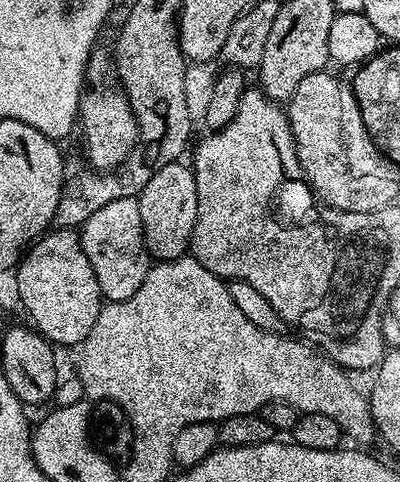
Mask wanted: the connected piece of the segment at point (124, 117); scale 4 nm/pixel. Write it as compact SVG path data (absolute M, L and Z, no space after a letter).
M91 56L88 66L88 81L92 86L98 89L87 88L82 94L81 101L78 102L78 121L80 122L80 133L82 129L82 145L86 148L85 160L99 171L109 171L115 169L118 164L124 160L130 153L130 148L138 142L138 121L134 118L134 112L130 106L130 100L127 99L121 88L102 89L109 81L112 81L112 61L109 56L98 57Z

